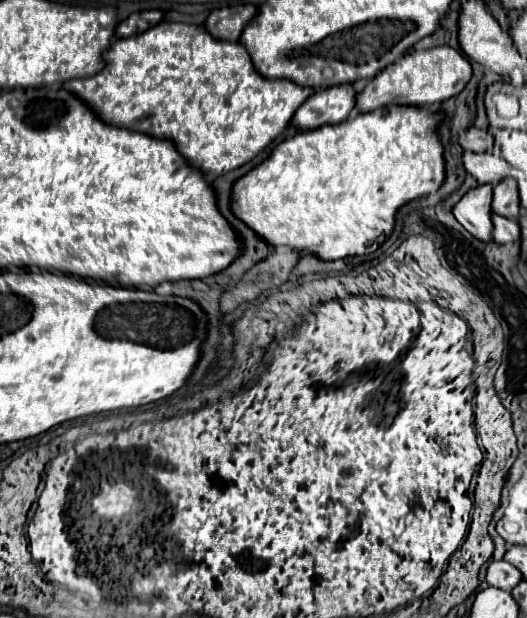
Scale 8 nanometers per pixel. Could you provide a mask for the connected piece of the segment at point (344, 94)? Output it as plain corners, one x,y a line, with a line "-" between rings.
350,85
314,91
294,113
292,125
296,129
314,129
328,123
340,123
354,109
354,97
356,93

